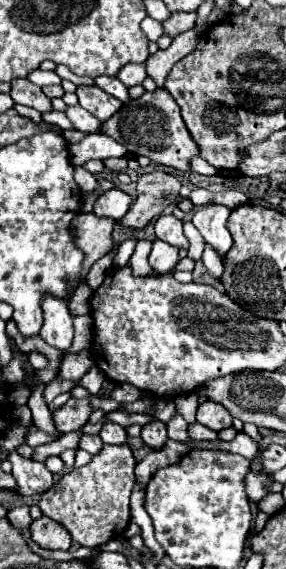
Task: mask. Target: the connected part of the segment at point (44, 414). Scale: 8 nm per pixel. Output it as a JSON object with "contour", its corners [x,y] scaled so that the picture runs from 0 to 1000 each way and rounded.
{"contour":[[[154,675],[119,678],[105,703],[98,703],[98,714],[112,721],[112,738],[119,738],[133,756],[168,759],[168,763],[203,763],[196,752],[189,752],[189,742],[182,742],[182,728],[175,728],[175,721],[168,721],[154,699],[147,699],[147,682],[154,682]]]}

